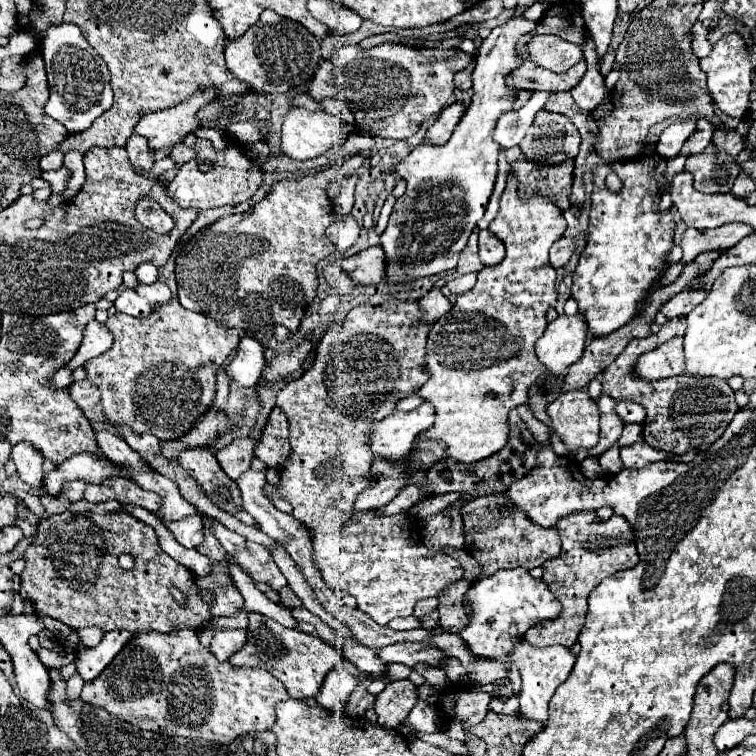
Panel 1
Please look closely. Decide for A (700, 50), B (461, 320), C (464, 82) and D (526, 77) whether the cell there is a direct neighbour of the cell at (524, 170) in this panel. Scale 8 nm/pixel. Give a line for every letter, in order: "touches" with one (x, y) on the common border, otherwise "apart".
A: apart
B: touches (534, 194)
C: apart
D: apart

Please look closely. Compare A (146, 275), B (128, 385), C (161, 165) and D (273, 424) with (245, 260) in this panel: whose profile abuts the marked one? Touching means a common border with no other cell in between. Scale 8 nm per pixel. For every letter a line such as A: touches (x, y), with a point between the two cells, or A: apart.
A: apart
B: touches (210, 316)
C: apart
D: apart

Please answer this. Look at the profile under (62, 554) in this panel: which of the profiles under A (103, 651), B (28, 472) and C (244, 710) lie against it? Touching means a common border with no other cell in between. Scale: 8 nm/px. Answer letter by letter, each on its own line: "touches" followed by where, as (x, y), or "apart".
A: touches (122, 629)
B: apart
C: touches (167, 632)

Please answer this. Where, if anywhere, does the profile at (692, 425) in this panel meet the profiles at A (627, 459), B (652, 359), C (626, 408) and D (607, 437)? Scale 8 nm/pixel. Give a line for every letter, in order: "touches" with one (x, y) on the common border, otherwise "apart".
A: touches (656, 447)
B: touches (650, 351)
C: touches (637, 403)
D: touches (610, 396)

